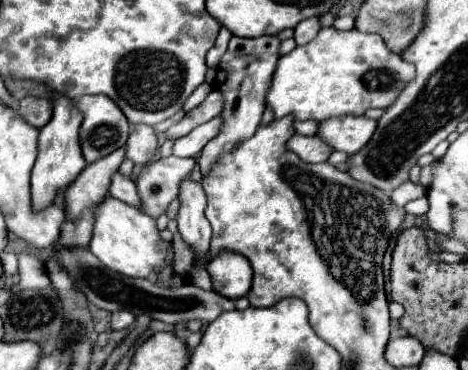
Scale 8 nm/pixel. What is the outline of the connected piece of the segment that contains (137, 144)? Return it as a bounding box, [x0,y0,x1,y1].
[124,124,158,166]

